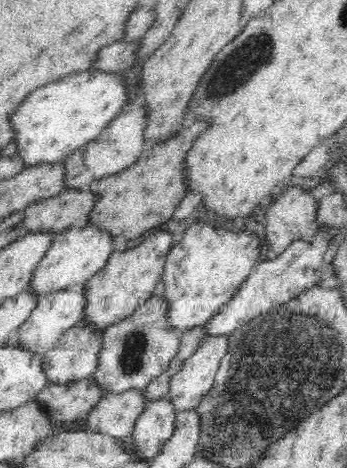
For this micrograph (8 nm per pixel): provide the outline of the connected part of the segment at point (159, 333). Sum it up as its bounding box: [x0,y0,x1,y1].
[89,291,179,394]

